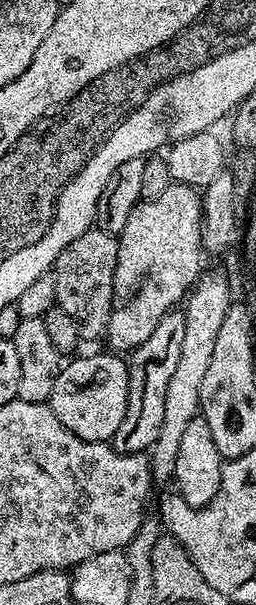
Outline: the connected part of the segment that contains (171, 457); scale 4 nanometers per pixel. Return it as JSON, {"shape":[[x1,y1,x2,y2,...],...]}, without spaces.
{"shape":[[205,270,186,296,186,302,182,307,186,321,186,337,182,341,178,366,174,369,174,374,170,376,170,385,166,388,162,433,158,433,154,445,150,448,152,478,157,484,173,482,182,433,186,430,186,425,190,425,190,421,194,421,200,415,202,381,206,377,206,368,209,367,210,357,214,353,214,344,218,341,222,321,233,306,232,287,228,284,227,277,219,275,216,271]]}

